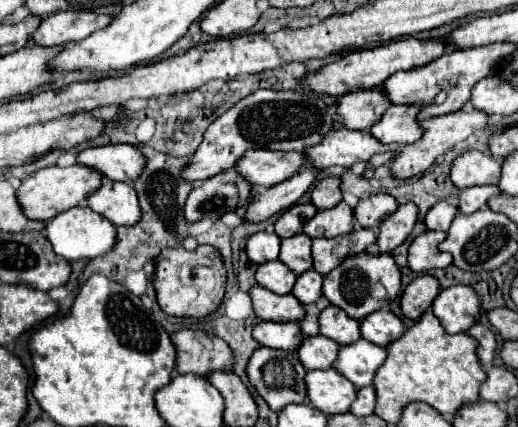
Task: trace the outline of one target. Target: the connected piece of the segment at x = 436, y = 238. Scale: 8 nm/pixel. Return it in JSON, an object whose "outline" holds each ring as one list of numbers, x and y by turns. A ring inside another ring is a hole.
{"outline":[[431,232,417,236,409,248,409,268,413,272,425,272,435,268,447,268,453,258,447,252,439,250,439,242,443,242,445,232]]}

